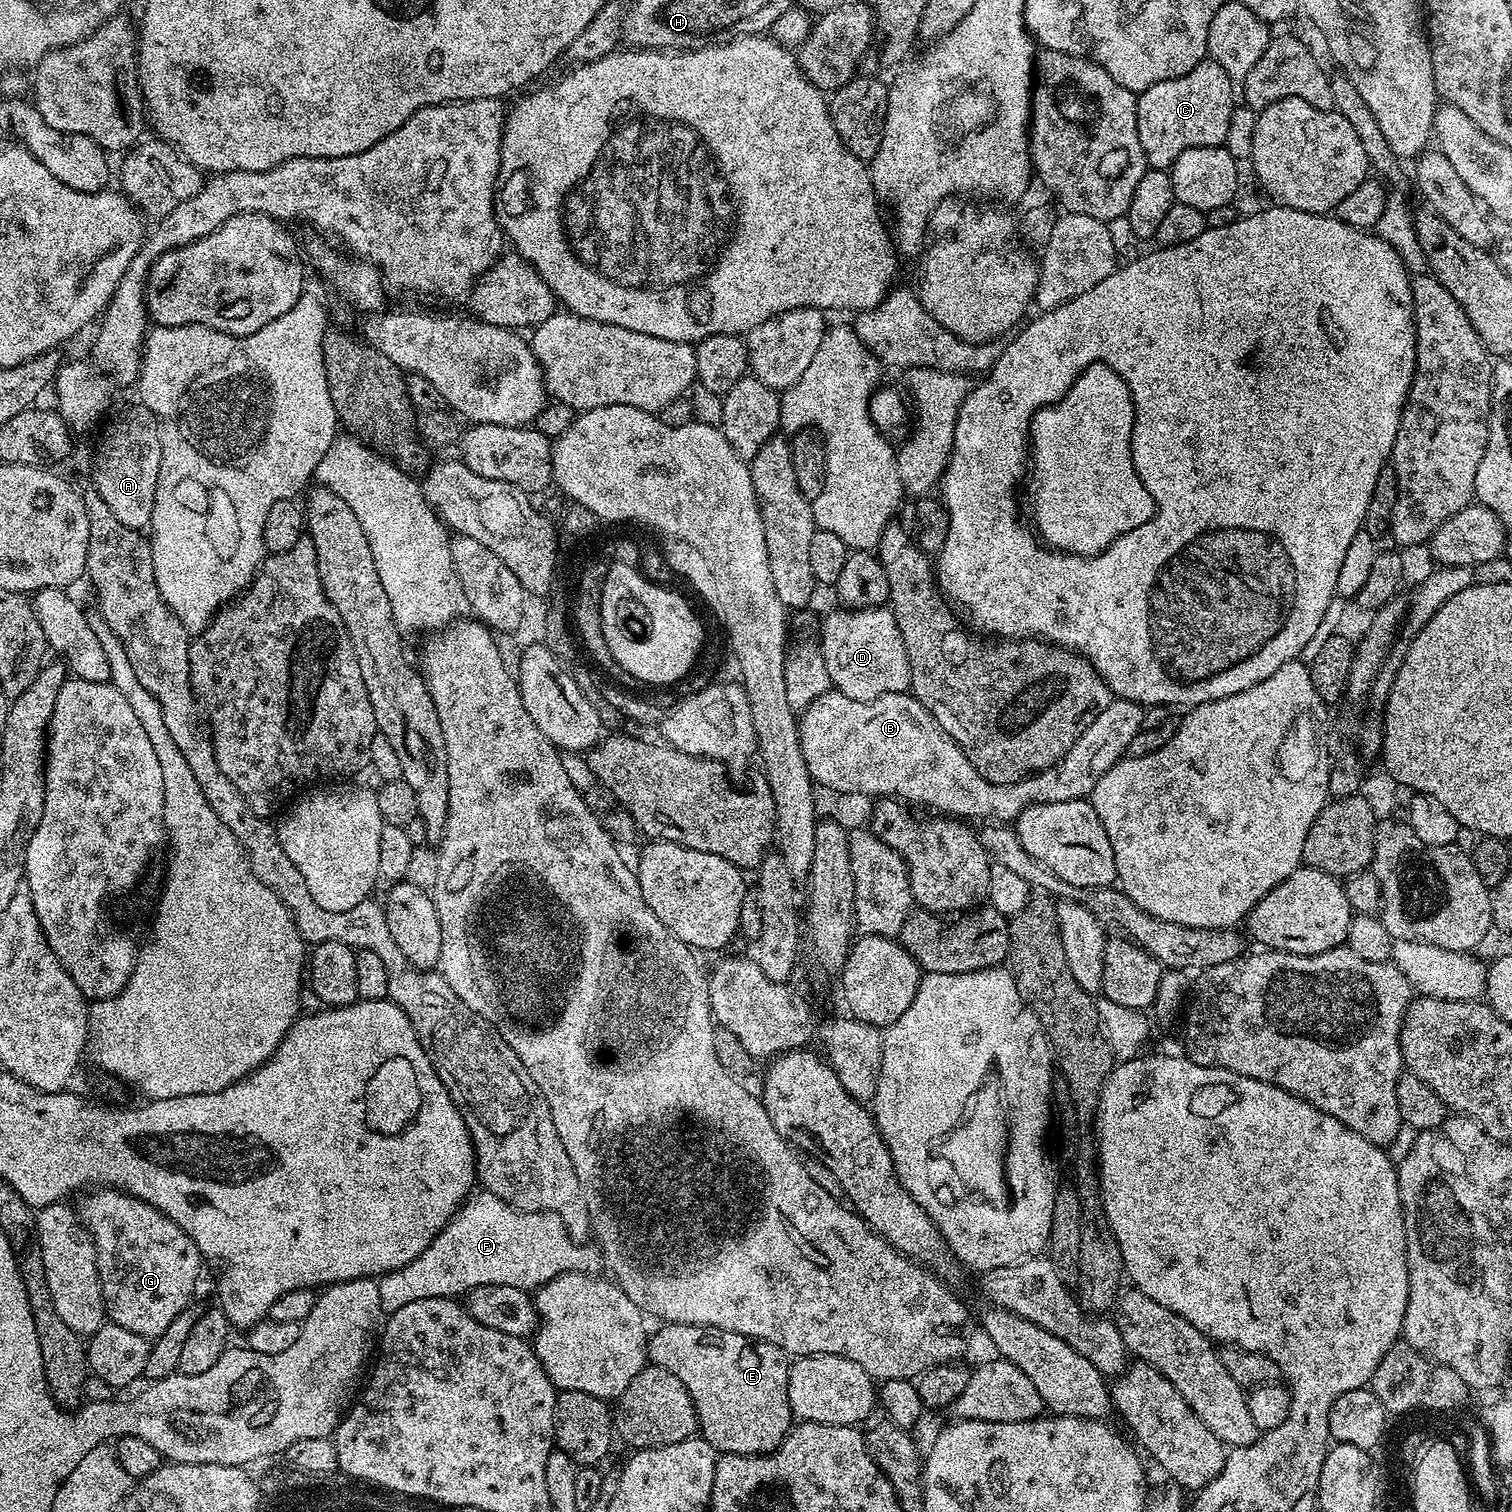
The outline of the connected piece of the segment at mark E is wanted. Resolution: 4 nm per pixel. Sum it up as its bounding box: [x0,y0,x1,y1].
[648,1324,794,1456]

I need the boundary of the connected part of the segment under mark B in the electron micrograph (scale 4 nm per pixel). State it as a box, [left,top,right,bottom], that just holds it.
[798,690,1142,822]

